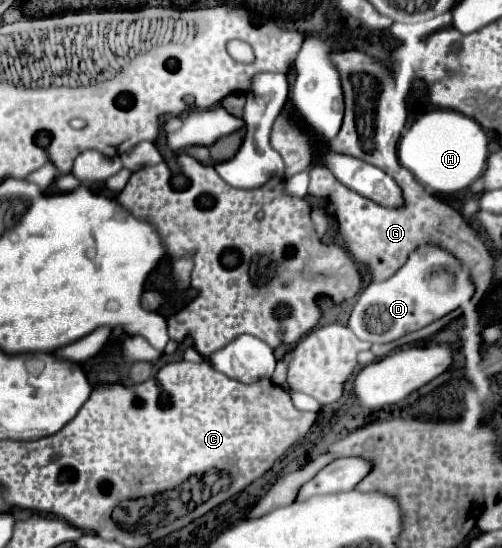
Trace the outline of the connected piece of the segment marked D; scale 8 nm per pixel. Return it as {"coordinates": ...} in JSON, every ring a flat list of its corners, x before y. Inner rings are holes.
{"coordinates":[[422,244,408,256,406,264,394,276,382,282,372,282,360,292,356,306,350,312,348,328,360,340,372,344,394,342,460,308,474,296,474,292,476,286,456,256,436,244]]}

